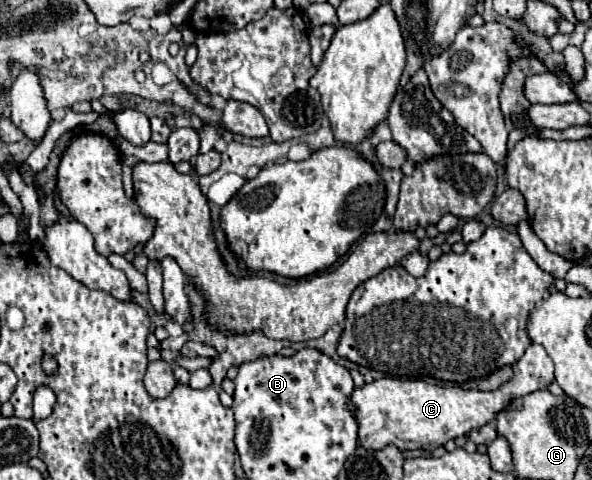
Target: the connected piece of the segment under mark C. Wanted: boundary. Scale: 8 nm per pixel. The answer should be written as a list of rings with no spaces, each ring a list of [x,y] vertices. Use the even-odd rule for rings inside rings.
[[[530,344],[524,356],[514,364],[514,378],[500,386],[496,392],[464,390],[460,386],[436,386],[424,380],[396,380],[382,378],[356,388],[350,396],[354,404],[354,418],[358,422],[358,446],[368,450],[382,450],[394,444],[400,452],[404,450],[436,450],[448,440],[466,436],[474,428],[488,424],[500,410],[518,396],[544,390],[554,382],[554,364],[548,352]]]

